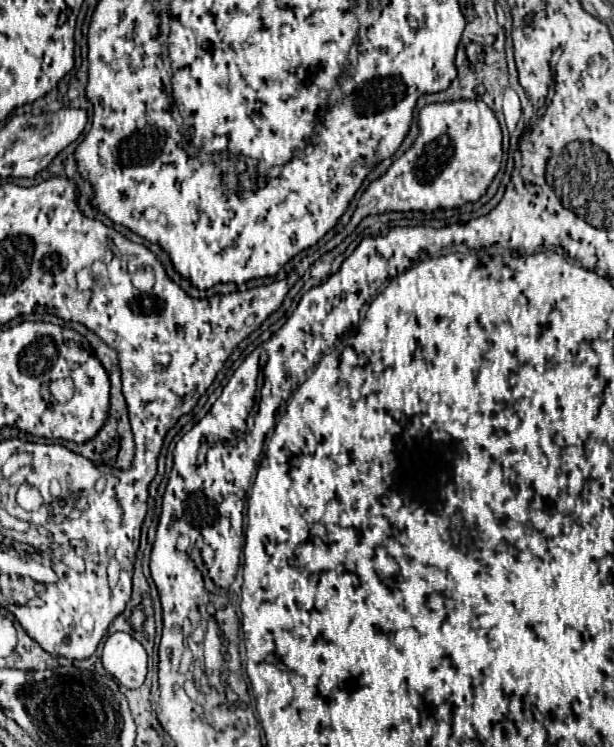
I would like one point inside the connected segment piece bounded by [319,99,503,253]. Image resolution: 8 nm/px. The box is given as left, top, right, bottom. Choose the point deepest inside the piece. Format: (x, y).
(457, 153)

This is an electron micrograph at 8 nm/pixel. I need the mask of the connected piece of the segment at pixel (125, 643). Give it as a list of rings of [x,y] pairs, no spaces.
[[[113,633],[103,647],[103,667],[125,687],[139,687],[147,675],[147,653],[129,633]]]

